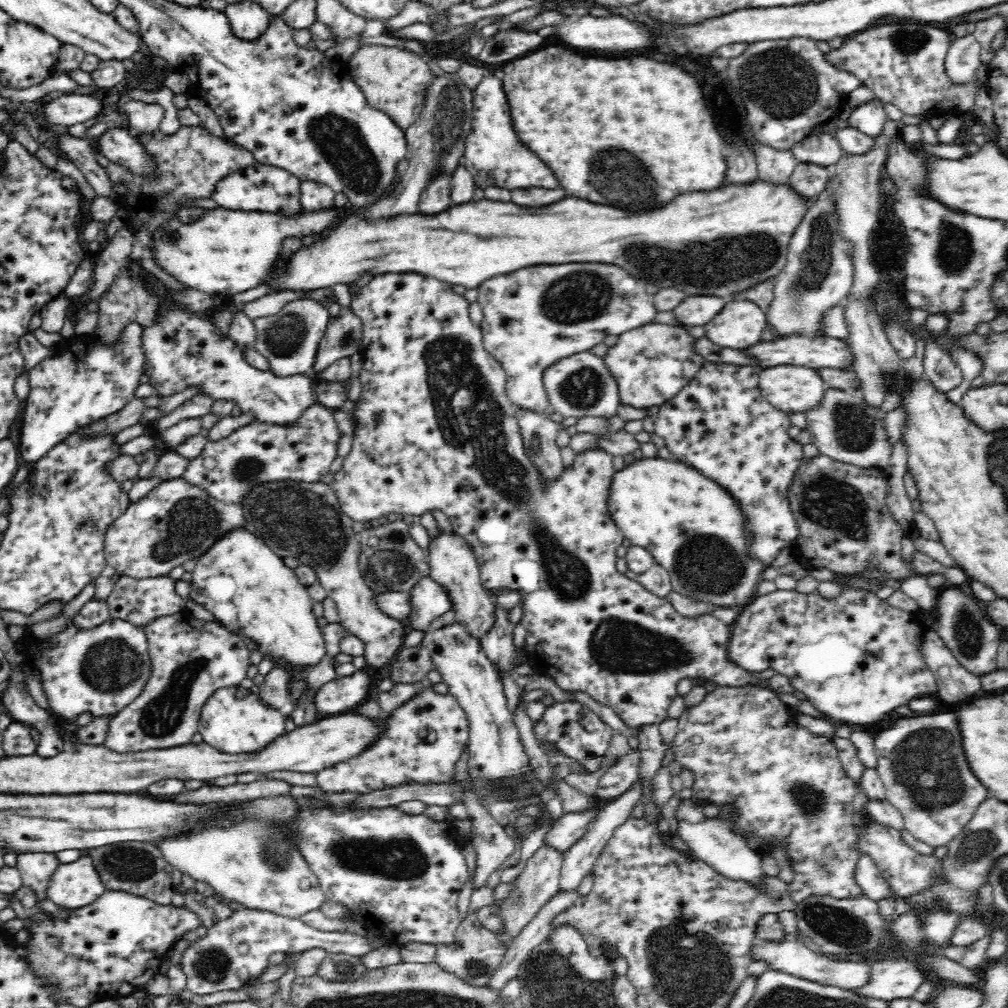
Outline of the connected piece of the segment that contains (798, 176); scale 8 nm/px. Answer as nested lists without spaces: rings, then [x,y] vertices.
[[[799,163],[787,184],[806,201],[816,201],[826,191],[831,178],[831,168],[813,163]]]

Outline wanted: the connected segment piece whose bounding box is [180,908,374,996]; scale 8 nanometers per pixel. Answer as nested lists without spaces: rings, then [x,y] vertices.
[[[248,909],[234,911],[231,917],[214,922],[209,929],[201,931],[201,937],[183,952],[181,957],[181,970],[186,975],[187,989],[194,994],[212,994],[220,990],[238,990],[253,985],[257,978],[270,966],[268,958],[274,952],[303,953],[312,948],[324,948],[329,953],[349,954],[350,956],[364,956],[366,952],[372,952],[374,947],[370,945],[370,939],[362,934],[353,934],[347,931],[322,931],[314,929],[299,918],[288,918],[286,916],[270,913],[259,909]]]

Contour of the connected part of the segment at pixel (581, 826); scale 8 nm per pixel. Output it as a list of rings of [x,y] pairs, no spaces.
[[[589,808],[573,813],[563,813],[545,834],[544,843],[561,853],[568,850],[568,847],[576,844],[583,837],[588,824],[594,820],[598,810],[598,808]]]

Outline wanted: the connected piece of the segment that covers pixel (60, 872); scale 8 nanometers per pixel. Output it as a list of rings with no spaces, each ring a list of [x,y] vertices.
[[[87,854],[72,864],[59,864],[50,878],[47,900],[69,910],[80,909],[95,902],[107,890],[94,868]]]

